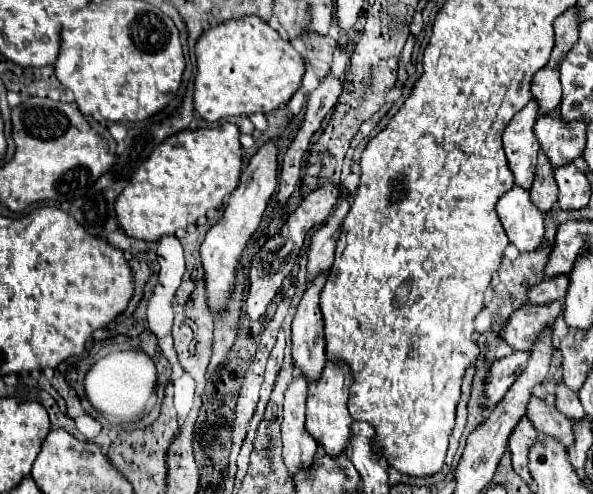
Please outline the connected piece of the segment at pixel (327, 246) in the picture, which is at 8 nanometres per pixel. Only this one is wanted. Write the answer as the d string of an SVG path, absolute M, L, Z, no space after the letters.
M353 194L345 196L337 208L333 210L333 214L329 216L329 220L319 226L311 238L311 246L309 246L309 262L307 262L307 274L313 280L315 276L319 276L321 272L331 270L333 266L333 254L335 254L335 246L337 246L337 238L343 226L343 220L349 212L349 200L353 198Z

